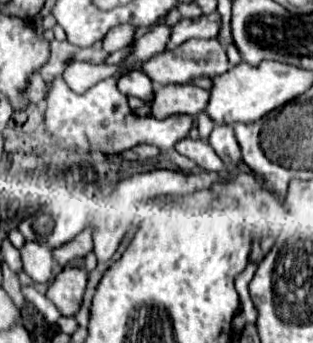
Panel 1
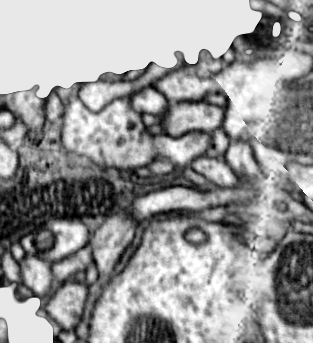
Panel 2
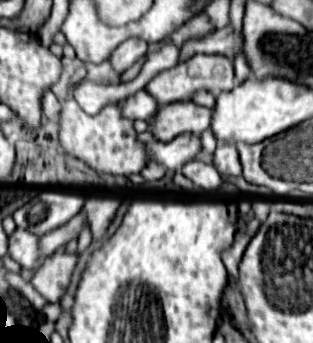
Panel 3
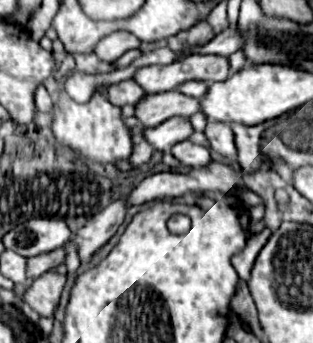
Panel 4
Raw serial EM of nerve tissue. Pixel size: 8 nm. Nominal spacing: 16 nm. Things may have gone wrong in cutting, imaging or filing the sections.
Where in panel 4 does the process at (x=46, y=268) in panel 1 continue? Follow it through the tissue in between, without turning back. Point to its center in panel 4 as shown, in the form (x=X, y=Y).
(x=13, y=266)

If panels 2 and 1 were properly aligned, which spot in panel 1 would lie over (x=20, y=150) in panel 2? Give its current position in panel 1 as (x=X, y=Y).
(x=4, y=133)

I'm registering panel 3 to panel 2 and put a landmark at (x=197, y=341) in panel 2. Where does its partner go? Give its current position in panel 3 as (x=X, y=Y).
(x=185, y=305)

